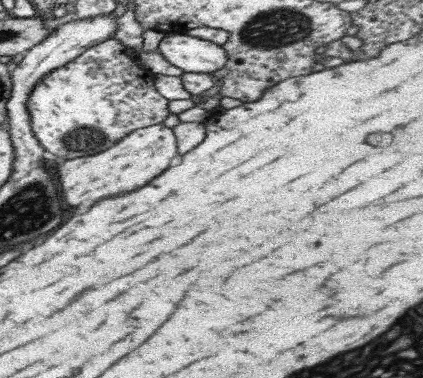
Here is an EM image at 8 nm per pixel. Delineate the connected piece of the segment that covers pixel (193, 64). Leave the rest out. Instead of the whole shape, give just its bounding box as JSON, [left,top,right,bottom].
[157,33,226,74]

